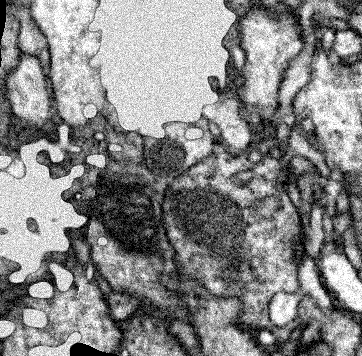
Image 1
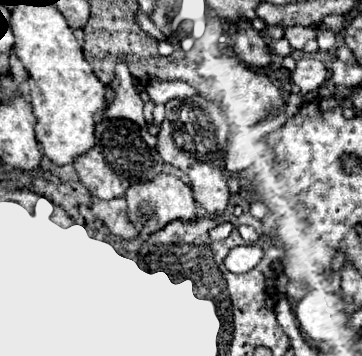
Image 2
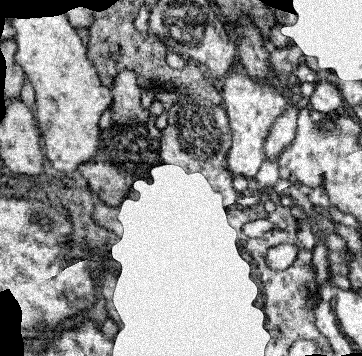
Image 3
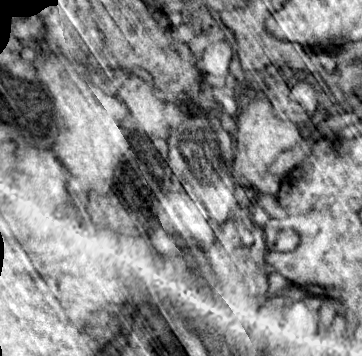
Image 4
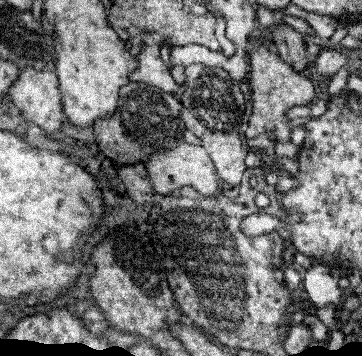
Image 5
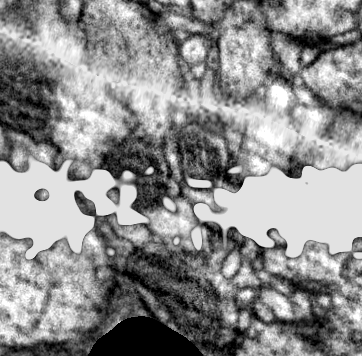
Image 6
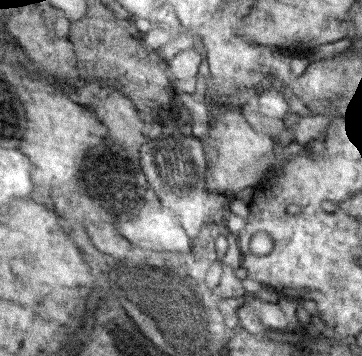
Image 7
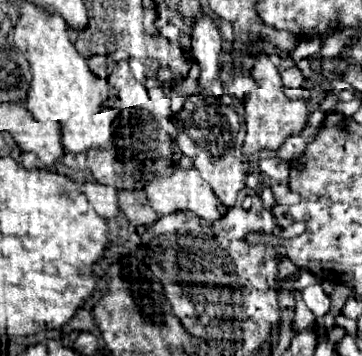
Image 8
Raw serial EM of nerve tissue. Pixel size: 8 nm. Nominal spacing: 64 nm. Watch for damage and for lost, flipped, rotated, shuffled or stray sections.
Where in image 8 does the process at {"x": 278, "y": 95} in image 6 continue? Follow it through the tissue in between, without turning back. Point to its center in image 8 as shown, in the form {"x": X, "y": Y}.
{"x": 292, "y": 79}

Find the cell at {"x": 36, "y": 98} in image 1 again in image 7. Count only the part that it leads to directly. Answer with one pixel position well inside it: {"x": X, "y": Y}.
{"x": 7, "y": 172}

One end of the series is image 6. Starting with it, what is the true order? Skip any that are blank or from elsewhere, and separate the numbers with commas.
6, 7, 4, 8, 5, 2, 3, 1

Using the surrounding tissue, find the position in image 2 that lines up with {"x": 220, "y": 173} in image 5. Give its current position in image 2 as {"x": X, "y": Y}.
{"x": 205, "y": 210}

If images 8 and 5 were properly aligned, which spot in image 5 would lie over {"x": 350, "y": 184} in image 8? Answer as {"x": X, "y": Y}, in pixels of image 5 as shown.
{"x": 356, "y": 174}

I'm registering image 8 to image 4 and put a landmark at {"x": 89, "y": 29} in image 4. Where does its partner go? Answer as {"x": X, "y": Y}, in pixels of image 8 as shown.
{"x": 78, "y": 16}

